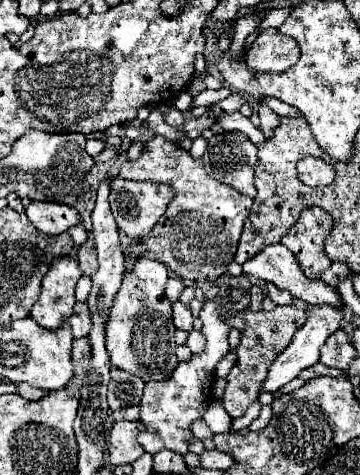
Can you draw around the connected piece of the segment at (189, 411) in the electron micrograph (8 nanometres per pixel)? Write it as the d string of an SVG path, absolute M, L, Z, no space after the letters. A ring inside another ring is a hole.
M228 288L224 298L214 298L214 300L204 302L200 320L202 320L202 334L206 336L206 348L202 352L198 352L198 356L192 354L190 360L178 362L178 368L174 368L170 380L146 382L144 396L140 402L140 420L146 426L146 432L142 432L138 436L138 440L146 452L156 454L156 452L168 448L178 454L188 454L190 444L196 440L190 426L198 418L202 418L204 410L208 408L208 400L212 400L214 368L230 352L228 334L230 334L232 326L226 322L226 316L244 298L244 294L246 294L246 290L242 290L242 288Z

